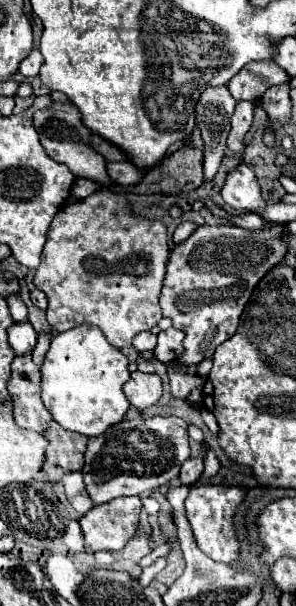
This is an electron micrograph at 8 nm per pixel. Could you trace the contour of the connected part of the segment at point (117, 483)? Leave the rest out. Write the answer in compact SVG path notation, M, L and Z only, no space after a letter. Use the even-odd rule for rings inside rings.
M136 417L110 427L100 439L88 439L84 483L94 505L116 497L142 495L178 477L180 465L190 457L188 423L178 417Z

